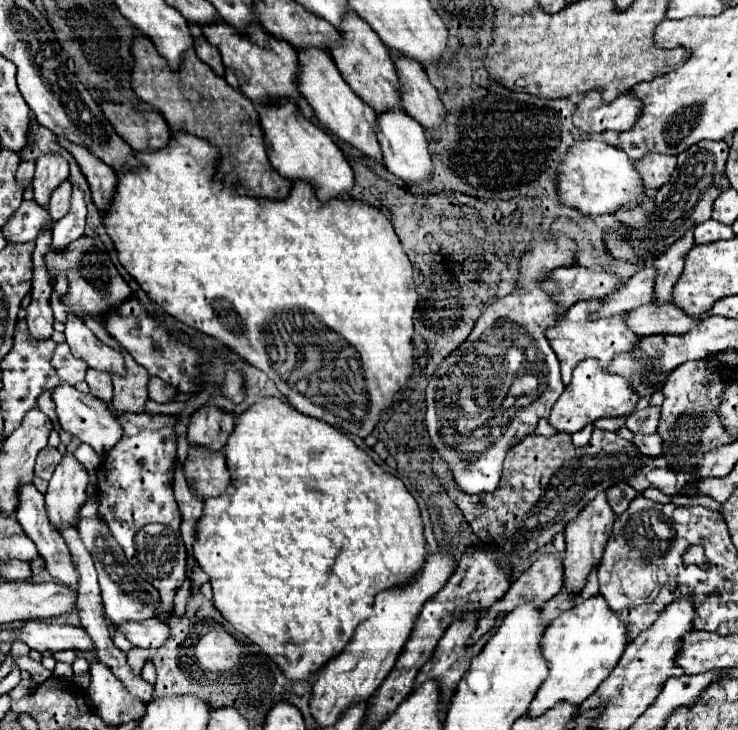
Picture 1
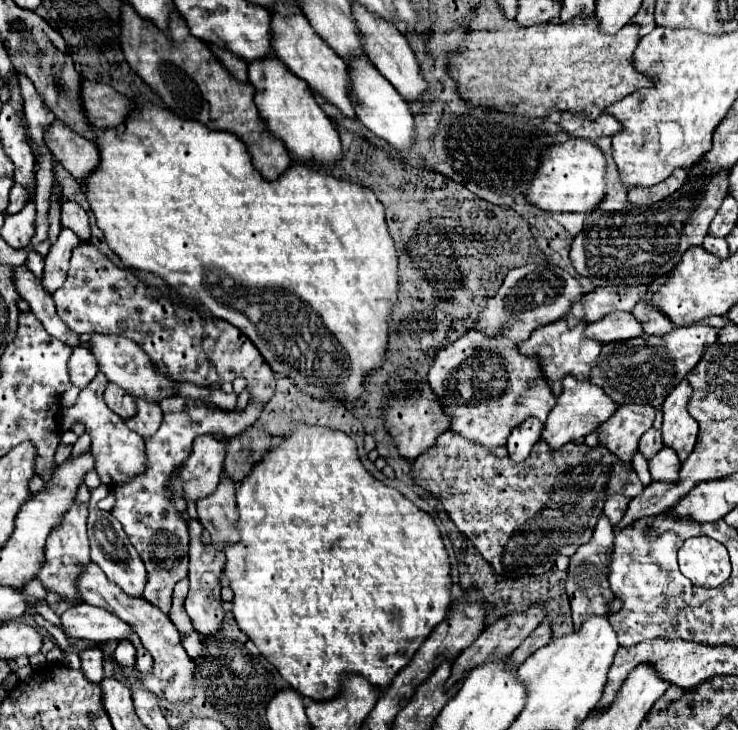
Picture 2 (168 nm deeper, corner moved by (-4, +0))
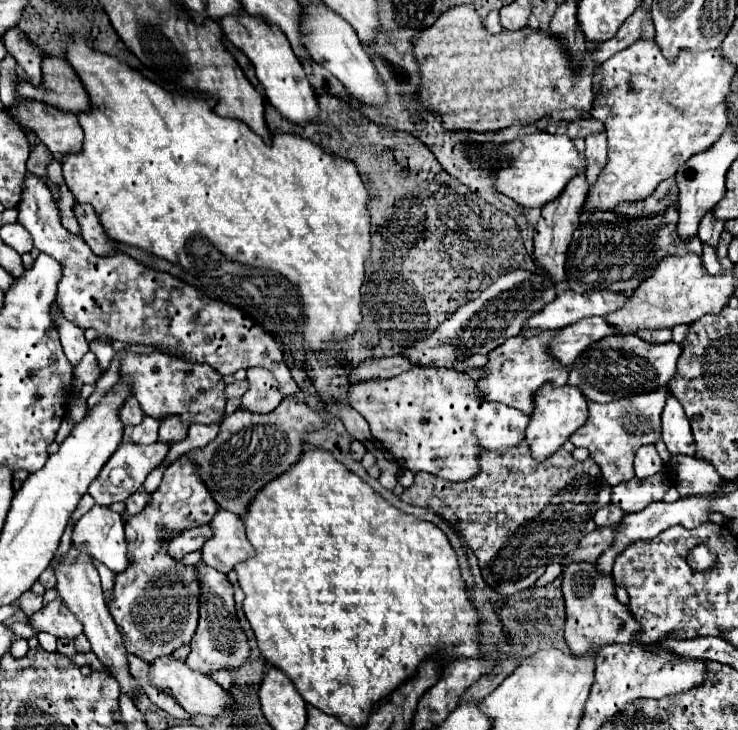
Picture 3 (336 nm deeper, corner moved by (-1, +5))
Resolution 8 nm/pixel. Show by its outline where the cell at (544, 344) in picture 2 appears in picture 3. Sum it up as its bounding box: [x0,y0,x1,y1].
[478,331,570,413]

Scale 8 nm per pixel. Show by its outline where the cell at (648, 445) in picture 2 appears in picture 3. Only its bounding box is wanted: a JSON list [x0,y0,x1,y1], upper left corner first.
[634,445,664,479]

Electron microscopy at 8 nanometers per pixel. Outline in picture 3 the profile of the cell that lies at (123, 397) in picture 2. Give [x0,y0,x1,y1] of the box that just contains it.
[118,395,144,425]

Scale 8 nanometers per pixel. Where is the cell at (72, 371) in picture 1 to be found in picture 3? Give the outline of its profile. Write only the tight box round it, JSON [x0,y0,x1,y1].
[74,351,100,383]

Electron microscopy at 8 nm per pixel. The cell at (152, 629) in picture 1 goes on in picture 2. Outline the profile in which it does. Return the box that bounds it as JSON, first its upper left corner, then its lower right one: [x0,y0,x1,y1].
[59,602,133,644]

